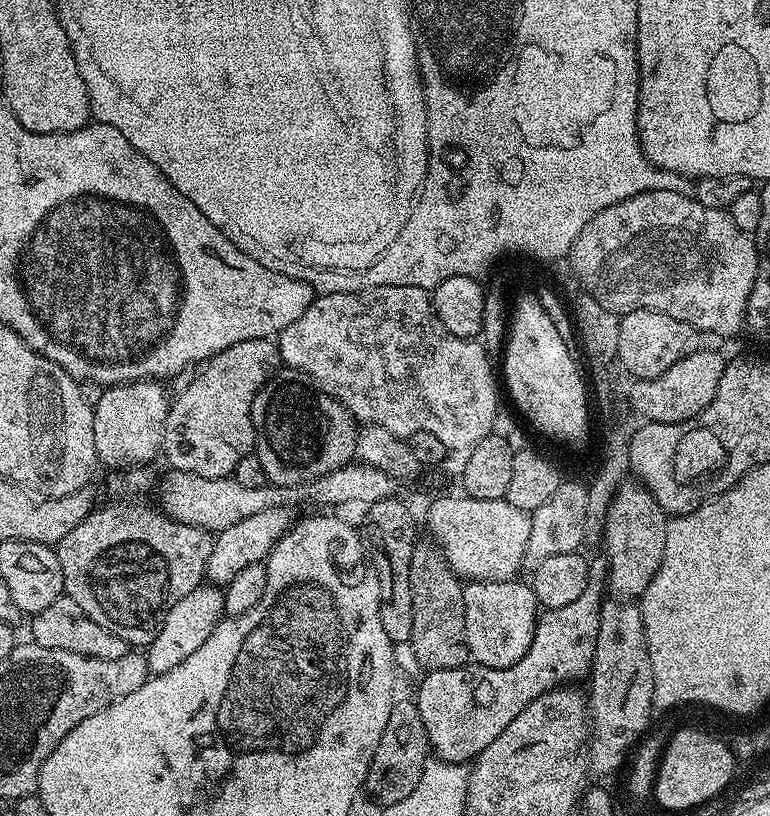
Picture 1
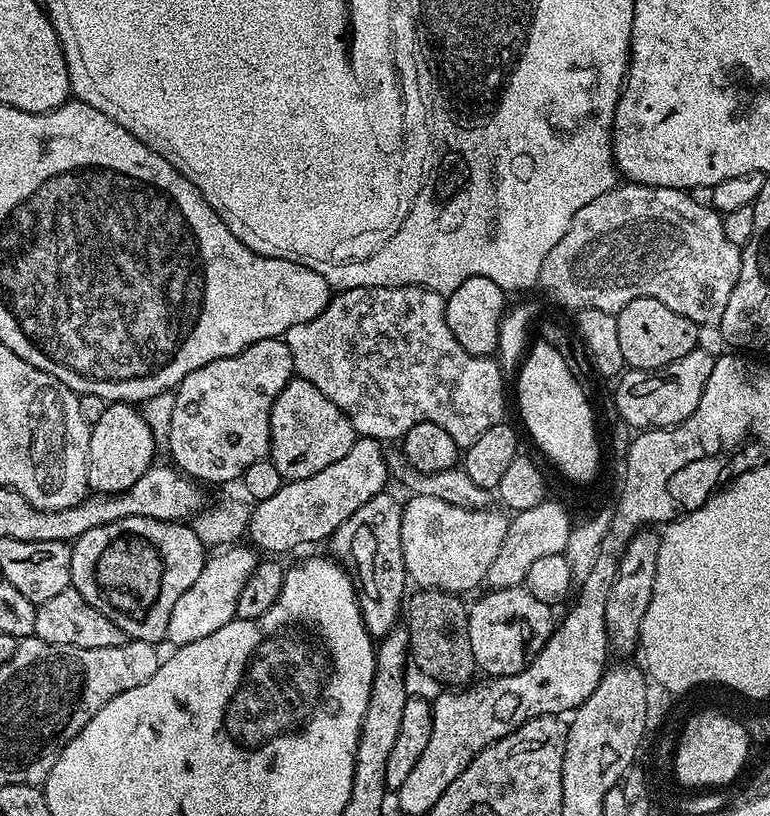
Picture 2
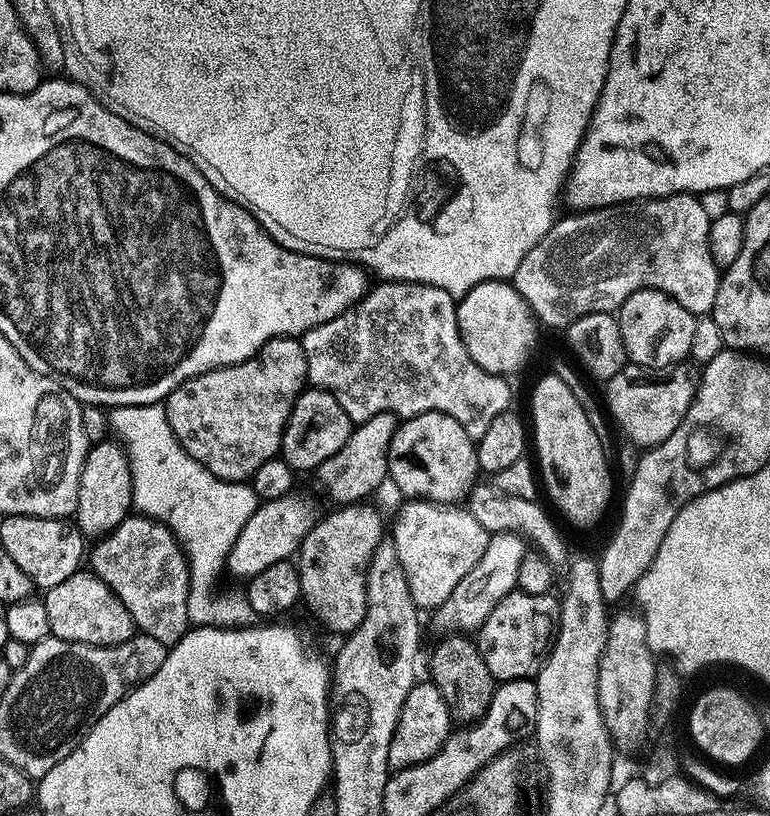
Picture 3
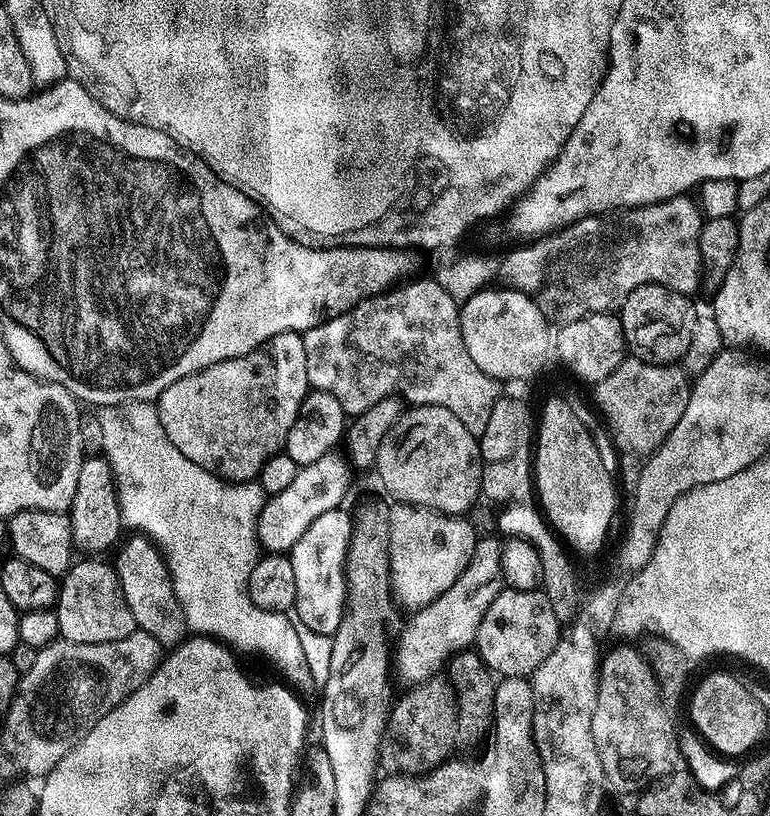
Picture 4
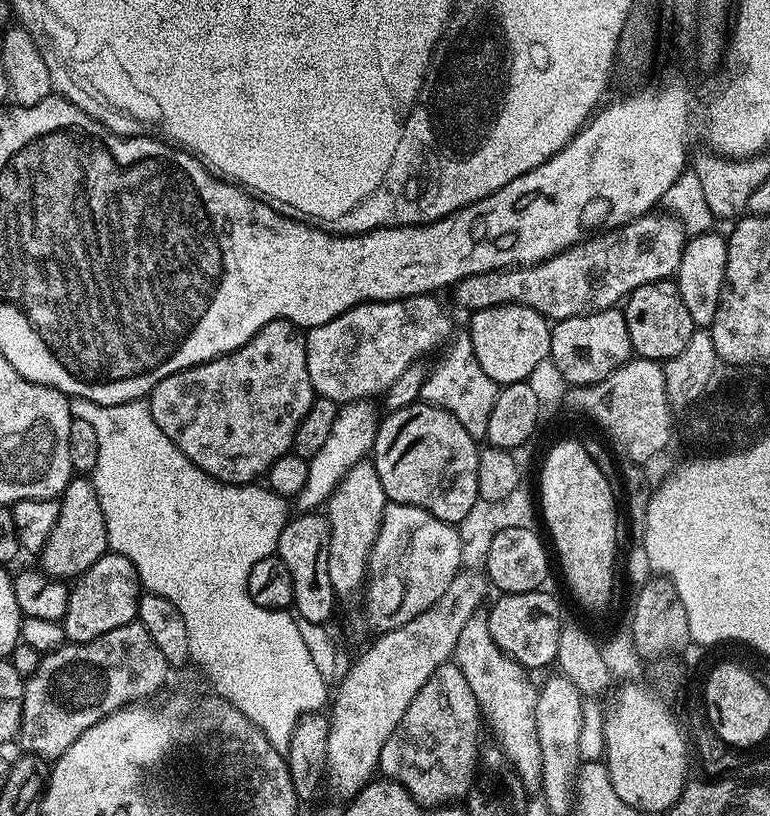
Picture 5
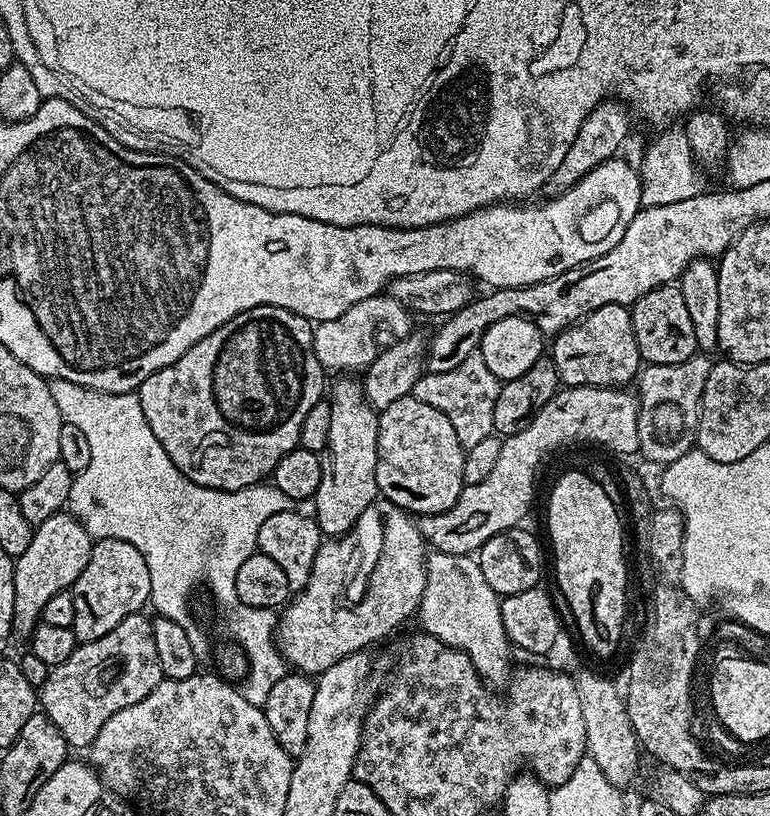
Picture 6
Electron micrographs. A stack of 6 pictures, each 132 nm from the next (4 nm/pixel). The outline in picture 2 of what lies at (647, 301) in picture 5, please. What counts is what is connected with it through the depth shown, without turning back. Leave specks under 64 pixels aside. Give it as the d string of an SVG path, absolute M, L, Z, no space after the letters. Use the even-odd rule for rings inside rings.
M634 298L634 302L630 302L621 312L615 313L615 317L622 358L629 369L641 368L643 372L664 370L669 364L678 362L678 358L686 358L686 354L690 354L697 347L698 325L690 318L682 318L682 314L674 314L670 306L662 306L658 298Z

